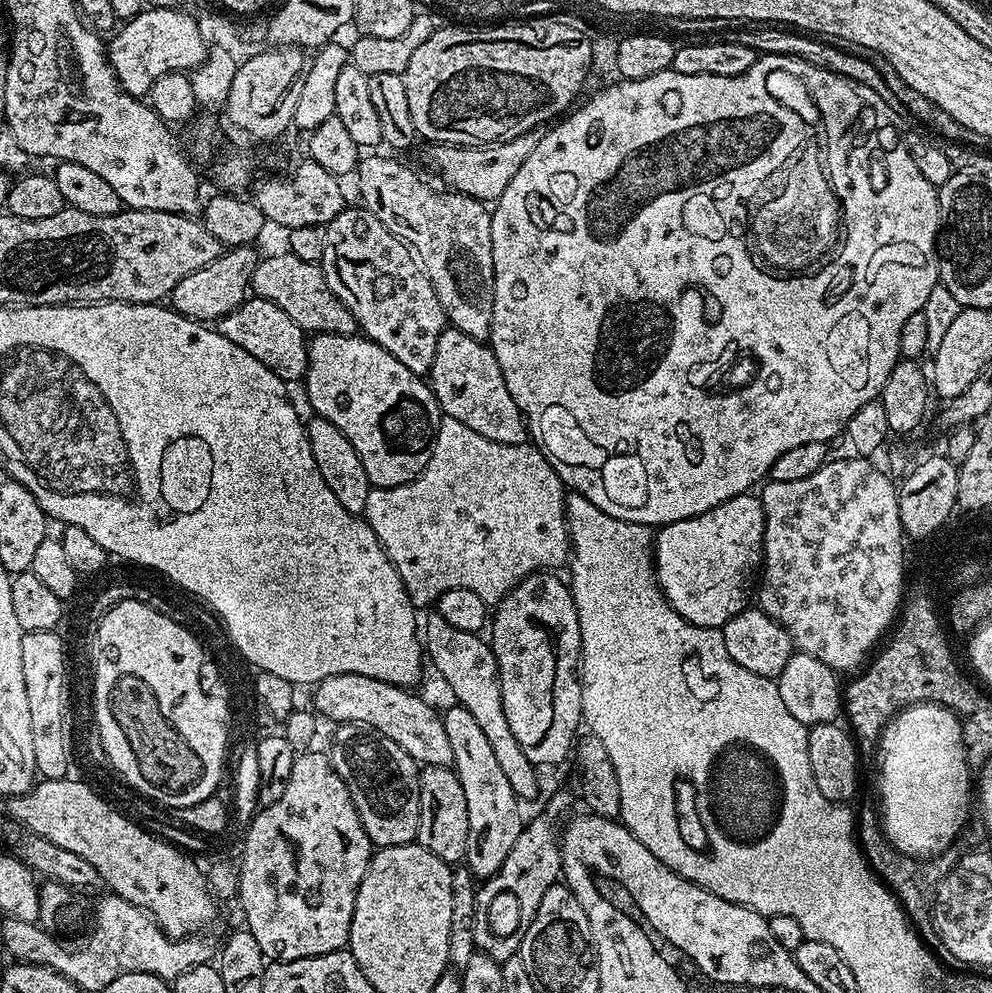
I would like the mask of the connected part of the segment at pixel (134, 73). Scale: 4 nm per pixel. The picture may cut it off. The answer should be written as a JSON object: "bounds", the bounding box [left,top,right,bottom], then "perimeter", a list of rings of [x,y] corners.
{"bounds":[107,7,208,97],"perimeter":[[[156,7],[143,9],[132,19],[123,21],[122,27],[111,37],[113,40],[107,41],[108,63],[112,65],[117,84],[129,96],[147,97],[150,86],[163,74],[188,72],[203,63],[208,45],[200,34],[197,19],[181,10]]]}

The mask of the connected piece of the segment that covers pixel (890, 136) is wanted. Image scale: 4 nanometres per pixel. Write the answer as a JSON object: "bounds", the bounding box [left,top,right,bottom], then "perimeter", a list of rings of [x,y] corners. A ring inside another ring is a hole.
{"bounds":[490,54,940,526],"perimeter":[[[764,54],[757,58],[754,66],[750,66],[750,70],[746,70],[740,76],[731,76],[730,78],[711,76],[710,74],[678,74],[669,70],[658,74],[650,74],[650,78],[615,82],[616,84],[610,85],[609,88],[602,89],[597,96],[590,97],[584,105],[581,103],[575,110],[569,111],[563,119],[556,122],[561,122],[561,124],[553,123],[547,129],[549,132],[545,131],[541,135],[538,146],[534,146],[530,158],[526,158],[522,170],[518,170],[518,174],[514,174],[510,186],[506,186],[506,190],[500,195],[499,200],[495,201],[494,207],[491,209],[492,249],[494,250],[494,318],[492,319],[492,335],[490,337],[492,353],[498,358],[498,366],[502,366],[502,374],[506,378],[506,386],[510,390],[514,402],[526,417],[531,439],[535,441],[540,451],[548,457],[553,470],[560,475],[561,480],[571,491],[580,496],[585,496],[587,500],[594,502],[594,506],[598,506],[598,510],[602,510],[619,520],[625,520],[631,524],[663,526],[670,522],[678,522],[682,518],[701,516],[706,510],[714,510],[714,506],[718,506],[730,498],[751,493],[771,473],[774,462],[778,462],[778,458],[782,458],[782,454],[786,454],[786,450],[792,449],[793,446],[803,446],[806,442],[832,442],[832,439],[839,432],[841,435],[847,429],[848,420],[854,418],[854,414],[858,414],[858,410],[862,410],[862,406],[866,406],[866,402],[879,397],[882,386],[886,386],[886,378],[890,378],[890,370],[894,370],[896,361],[901,359],[898,350],[898,338],[902,334],[902,325],[913,314],[924,311],[926,298],[930,295],[930,290],[934,290],[934,286],[940,283],[940,259],[936,256],[936,234],[940,230],[938,190],[930,182],[926,182],[926,178],[922,178],[922,173],[918,171],[918,166],[914,166],[914,158],[908,152],[905,137],[903,135],[900,137],[900,132],[896,129],[891,114],[884,109],[887,108],[885,101],[861,90],[852,81],[844,79],[843,76],[835,72],[829,72],[827,68],[820,68],[817,64],[811,64],[809,60],[800,60],[798,64],[800,66],[798,96],[806,96],[806,94],[816,96],[818,94],[816,98],[822,104],[822,116],[826,116],[826,122],[828,122],[828,118],[834,118],[834,126],[848,126],[848,138],[846,138],[848,146],[846,146],[846,152],[842,152],[844,148],[840,144],[840,160],[836,160],[836,180],[834,180],[834,184],[830,182],[830,188],[804,190],[804,186],[802,184],[798,186],[798,182],[796,182],[798,180],[796,170],[788,172],[788,174],[792,174],[792,178],[788,178],[788,198],[786,198],[788,206],[786,208],[780,208],[780,206],[776,208],[776,200],[780,200],[780,188],[776,188],[777,163],[788,162],[788,160],[784,160],[784,156],[798,144],[798,140],[802,136],[802,116],[800,112],[793,105],[791,108],[790,105],[783,104],[768,89],[768,75],[771,72],[782,71],[787,64],[790,64],[787,56]],[[824,190],[828,190],[829,195],[832,195],[833,204],[836,204],[836,236],[832,236],[832,240],[824,240],[824,236],[820,236],[822,230],[830,230],[831,223],[830,198],[826,200],[822,196],[822,194],[826,194]],[[820,240],[824,240],[824,256],[820,256],[820,260],[812,260],[812,264],[808,264],[808,260],[804,260],[802,266],[796,264],[796,256],[800,256],[800,248],[808,248],[808,246],[810,248],[812,246],[820,248]],[[742,360],[752,362],[752,374],[750,374],[748,380],[736,382],[734,372],[736,372],[736,368],[740,366]],[[702,390],[748,390],[748,408],[742,408],[742,406],[738,410],[736,410],[736,406],[726,406],[724,408],[724,406],[720,406],[720,402],[718,402],[718,406],[716,404],[702,406],[702,400],[700,400]]]}

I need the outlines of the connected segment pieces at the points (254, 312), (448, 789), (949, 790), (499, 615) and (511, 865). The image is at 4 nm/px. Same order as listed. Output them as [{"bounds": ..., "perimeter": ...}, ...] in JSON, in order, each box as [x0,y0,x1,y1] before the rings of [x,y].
[{"bounds":[214,295,309,381],"perimeter":[[[253,295],[234,310],[230,310],[230,314],[221,316],[215,321],[214,327],[222,334],[222,338],[230,338],[230,342],[234,342],[234,346],[242,346],[246,354],[254,354],[254,358],[258,358],[262,366],[278,374],[280,380],[303,381],[304,374],[308,371],[309,337],[298,326],[298,322],[294,322],[294,318],[286,314],[286,310],[278,310],[274,302]]]},{"bounds":[416,766,470,866],"perimeter":[[[424,766],[420,768],[420,809],[418,810],[418,834],[416,840],[449,866],[456,866],[466,854],[466,838],[470,830],[470,818],[466,814],[466,794],[462,794],[462,782],[458,782],[451,767]]]},{"bounds":[878,704,974,860],"perimeter":[[[912,704],[909,708],[899,712],[897,716],[888,721],[878,741],[878,757],[880,756],[880,808],[884,811],[882,819],[882,831],[892,844],[902,854],[906,854],[912,860],[932,860],[935,856],[941,856],[947,848],[961,835],[964,823],[968,820],[968,807],[974,804],[974,777],[967,758],[967,750],[963,744],[963,726],[956,713],[944,708],[941,704]]]},{"bounds":[490,570,582,766],"perimeter":[[[552,570],[531,572],[500,599],[490,616],[490,643],[498,662],[502,710],[506,710],[506,722],[510,722],[514,738],[518,738],[518,746],[522,746],[522,754],[537,766],[560,764],[567,756],[569,759],[581,731],[579,728],[582,728],[578,610],[574,606],[571,587],[565,581],[563,584],[556,575]]]},{"bounds":[474,793,572,962],"perimeter":[[[554,793],[544,804],[544,816],[536,816],[525,823],[524,829],[518,834],[518,842],[514,842],[514,850],[510,850],[510,854],[506,854],[506,862],[502,862],[496,875],[487,877],[477,887],[476,909],[474,910],[474,942],[477,953],[501,962],[509,960],[519,953],[522,938],[526,938],[526,930],[530,930],[530,922],[534,922],[534,914],[538,914],[538,902],[542,902],[542,894],[546,894],[546,890],[550,890],[550,886],[561,879],[560,841],[558,828],[552,825],[552,820],[561,819],[560,821],[563,821],[564,812],[570,811],[571,808],[572,796],[570,793]]]}]

